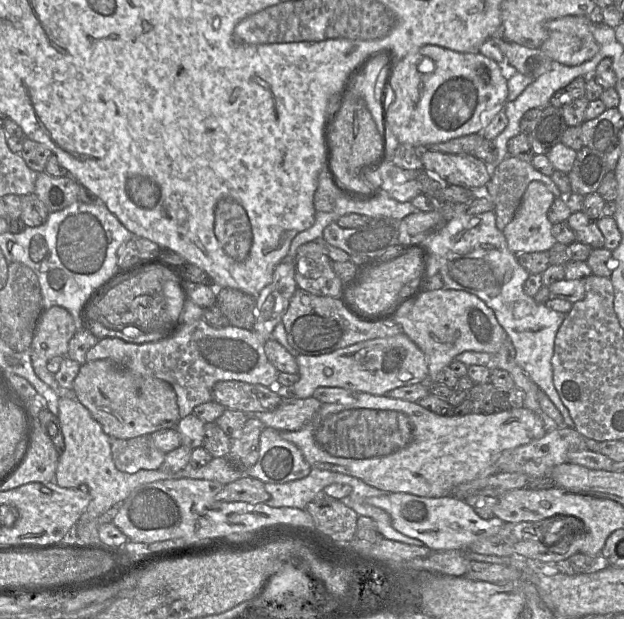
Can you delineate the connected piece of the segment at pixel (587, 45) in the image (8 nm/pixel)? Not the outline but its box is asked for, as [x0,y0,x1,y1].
[539,16,599,65]

